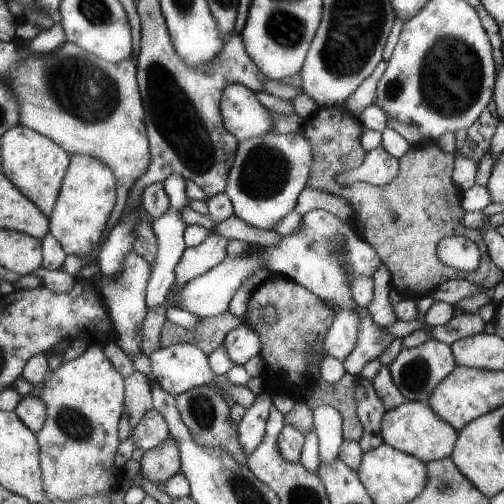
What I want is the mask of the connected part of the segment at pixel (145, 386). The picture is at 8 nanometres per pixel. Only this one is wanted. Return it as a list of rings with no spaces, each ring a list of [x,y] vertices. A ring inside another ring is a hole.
[[[134,371],[127,378],[127,408],[132,424],[137,425],[142,417],[153,407],[153,396],[149,382],[140,371]]]

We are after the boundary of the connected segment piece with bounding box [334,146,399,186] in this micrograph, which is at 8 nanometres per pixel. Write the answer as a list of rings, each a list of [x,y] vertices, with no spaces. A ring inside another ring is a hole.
[[[380,146],[368,151],[367,159],[358,168],[350,168],[336,174],[334,179],[341,185],[351,185],[355,182],[367,182],[371,185],[386,186],[397,176],[399,160],[390,156],[388,151]]]

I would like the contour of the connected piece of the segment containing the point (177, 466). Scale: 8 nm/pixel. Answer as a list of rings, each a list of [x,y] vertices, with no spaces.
[[[170,434],[156,448],[147,450],[140,463],[140,472],[156,485],[166,483],[171,476],[182,471],[179,448]]]

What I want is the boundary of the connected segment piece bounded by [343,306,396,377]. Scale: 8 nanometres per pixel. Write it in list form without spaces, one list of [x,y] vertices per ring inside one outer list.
[[[356,306],[355,311],[361,320],[360,336],[357,338],[357,345],[343,360],[343,365],[346,372],[358,377],[368,361],[378,359],[396,336],[376,324],[366,307]]]

